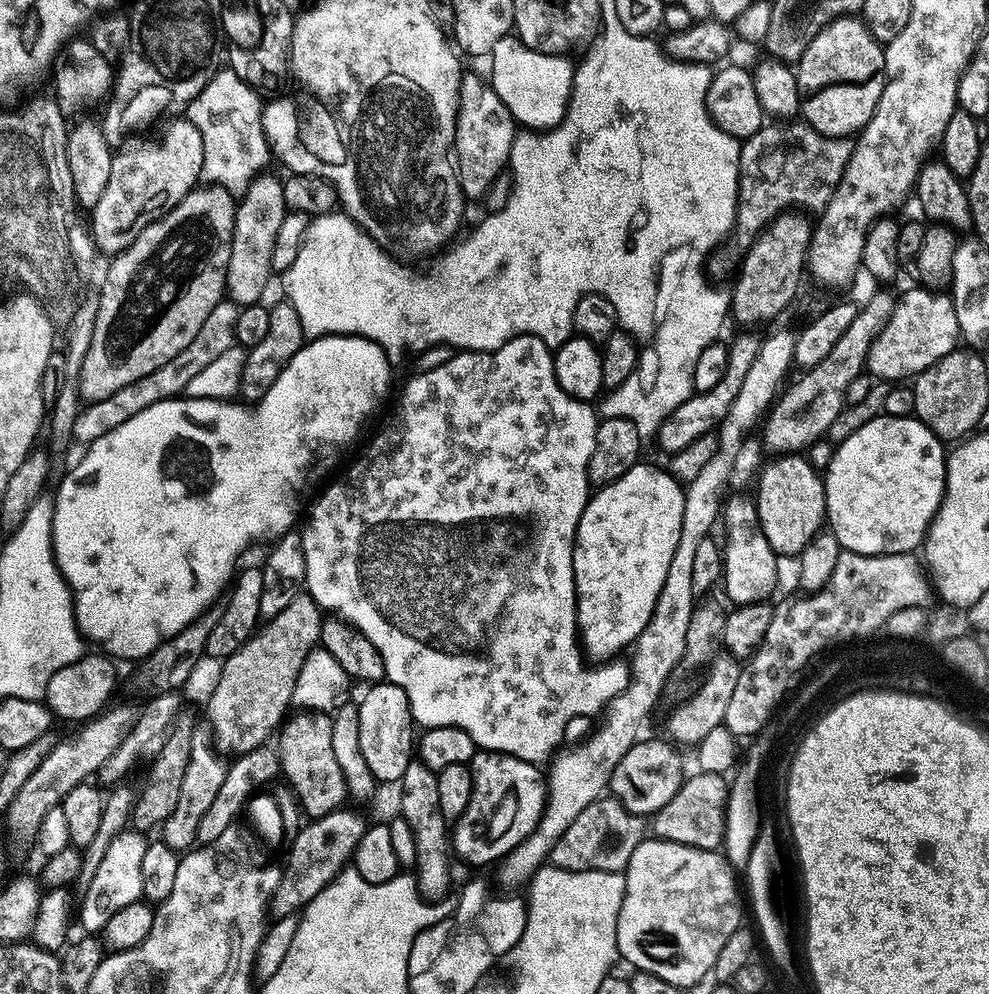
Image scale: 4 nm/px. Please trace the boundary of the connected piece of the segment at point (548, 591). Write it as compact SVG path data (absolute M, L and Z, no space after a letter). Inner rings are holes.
M516 336L510 342L506 342L498 350L493 352L470 352L467 350L457 351L456 356L452 356L449 360L444 360L441 364L433 366L429 372L420 372L417 376L412 376L404 384L404 389L400 392L400 405L396 408L396 413L392 416L392 421L388 424L388 429L385 432L380 432L368 444L368 449L353 462L348 468L348 473L341 480L336 480L316 501L312 504L312 509L308 512L308 525L302 528L304 537L304 557L306 558L306 574L304 582L306 585L307 595L312 597L312 600L319 604L321 609L327 610L329 613L341 616L341 619L347 620L349 624L353 624L356 629L362 634L366 634L366 638L370 638L370 642L374 642L374 646L378 650L378 654L384 663L384 674L387 683L398 686L402 690L406 690L406 698L410 702L410 710L412 711L413 721L421 729L437 728L438 726L458 726L462 730L466 730L466 734L470 734L470 738L476 744L477 749L485 752L505 752L507 756L517 756L526 762L540 766L557 751L557 748L564 742L564 731L568 728L568 723L571 720L576 720L579 716L588 716L591 712L595 714L601 713L607 707L609 701L613 699L619 692L624 691L624 687L628 685L630 679L629 667L620 662L604 662L599 666L588 666L592 668L584 668L586 665L585 659L582 657L581 647L578 645L578 629L576 626L576 583L574 582L574 558L572 551L574 550L574 542L576 541L576 531L578 530L578 522L582 518L582 510L586 510L588 505L588 497L590 495L590 481L588 479L588 463L590 462L590 454L594 454L594 442L596 441L596 426L598 423L598 412L589 401L579 400L570 394L566 394L566 390L562 390L562 386L558 386L558 378L554 374L554 355L553 349L546 346L546 342L542 342L537 336Z

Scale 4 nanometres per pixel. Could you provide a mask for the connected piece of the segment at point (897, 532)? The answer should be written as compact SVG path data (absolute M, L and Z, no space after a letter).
M881 414L866 422L866 426L858 426L850 438L846 438L841 444L835 445L836 453L830 462L828 471L823 473L824 478L824 497L826 498L827 527L838 538L841 549L845 552L857 552L858 554L898 554L899 552L915 553L924 543L924 536L928 533L928 526L936 516L938 506L944 497L944 483L946 482L946 448L940 439L926 427L921 420L911 416L889 416Z

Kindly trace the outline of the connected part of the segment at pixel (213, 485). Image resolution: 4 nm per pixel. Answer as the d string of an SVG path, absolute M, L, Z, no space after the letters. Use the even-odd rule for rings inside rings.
M321 336L312 338L304 347L288 360L287 366L269 388L263 389L257 404L234 404L231 399L212 400L210 397L192 397L170 400L153 399L127 418L121 419L115 428L102 438L87 445L84 457L60 480L60 489L54 492L54 522L52 523L52 553L56 566L64 576L68 589L72 592L72 609L76 615L76 627L85 641L97 644L109 657L139 662L163 644L166 638L178 634L194 618L198 618L231 585L236 563L240 555L255 540L275 541L285 532L293 531L296 511L300 508L300 491L308 484L312 468L320 472L332 468L340 460L340 455L348 448L348 443L360 432L360 427L368 420L368 415L379 406L388 392L392 380L389 356L373 340L362 336Z

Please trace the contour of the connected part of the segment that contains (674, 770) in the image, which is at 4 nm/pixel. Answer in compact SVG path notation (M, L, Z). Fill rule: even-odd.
M641 739L633 748L626 750L626 754L622 754L622 762L614 766L610 792L622 806L626 806L626 810L636 816L648 818L653 812L666 806L666 802L670 802L674 794L678 794L685 779L684 760L674 745L667 744L664 740Z

